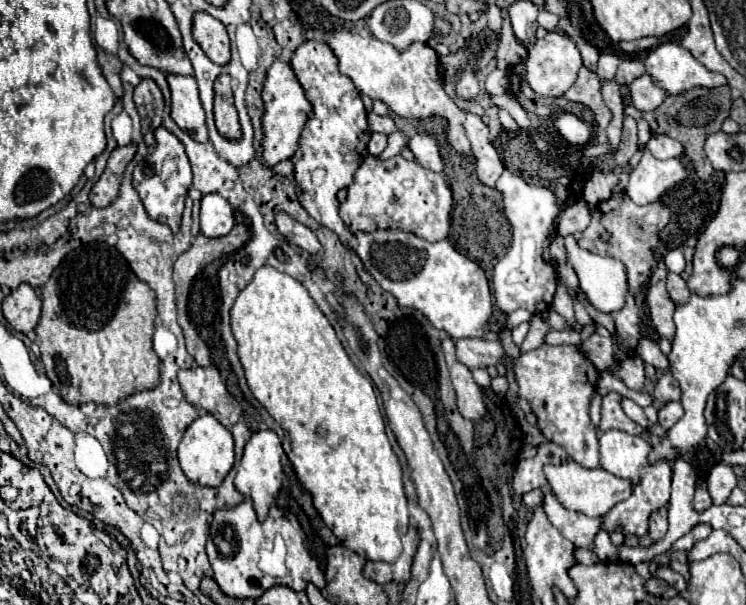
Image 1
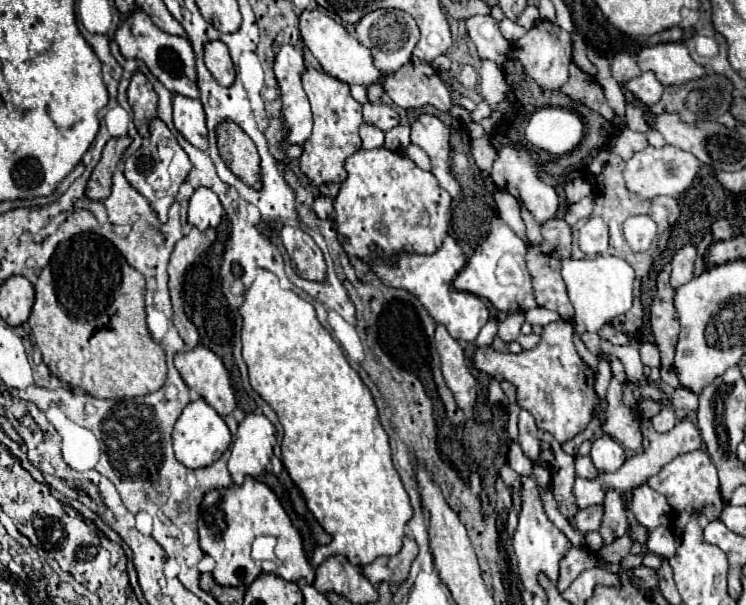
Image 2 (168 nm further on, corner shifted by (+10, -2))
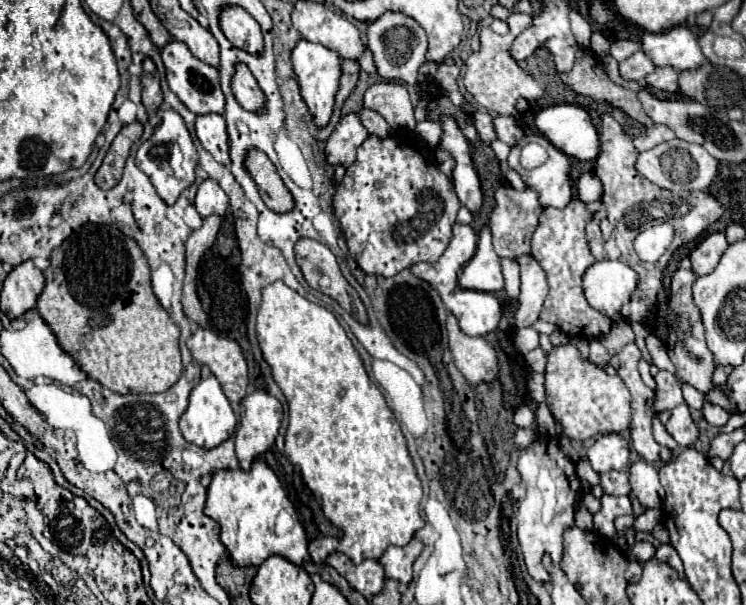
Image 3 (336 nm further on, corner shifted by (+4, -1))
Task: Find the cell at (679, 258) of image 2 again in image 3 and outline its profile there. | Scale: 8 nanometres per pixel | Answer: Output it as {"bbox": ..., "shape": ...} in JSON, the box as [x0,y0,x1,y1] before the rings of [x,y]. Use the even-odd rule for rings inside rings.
{"bbox":[690,233,728,277],"shape":[[[712,233],[708,235],[692,253],[690,253],[690,259],[692,259],[692,271],[700,277],[700,275],[706,275],[706,273],[712,273],[720,261],[720,257],[724,255],[728,247],[728,241],[726,241],[726,235],[724,233]]]}

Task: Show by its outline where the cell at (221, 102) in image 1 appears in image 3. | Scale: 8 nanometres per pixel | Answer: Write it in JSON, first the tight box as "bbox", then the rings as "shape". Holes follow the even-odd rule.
{"bbox":[246,149,294,213],"shape":[[[256,149],[250,151],[246,157],[246,169],[250,171],[252,179],[256,181],[260,197],[272,211],[288,213],[288,209],[292,209],[294,197],[292,197],[292,193],[288,193],[288,187],[284,185],[276,167],[264,153],[260,153]]]}

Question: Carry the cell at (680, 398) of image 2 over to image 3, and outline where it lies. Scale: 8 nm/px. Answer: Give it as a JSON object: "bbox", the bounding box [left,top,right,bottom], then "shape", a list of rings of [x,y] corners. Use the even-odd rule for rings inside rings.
{"bbox":[702,403,730,427],"shape":[[[706,403],[706,405],[704,405],[702,415],[706,417],[706,421],[708,421],[710,425],[716,425],[716,427],[726,425],[726,423],[728,423],[728,419],[730,419],[730,413],[728,413],[726,409],[716,407],[716,405],[712,405],[712,403]]]}

